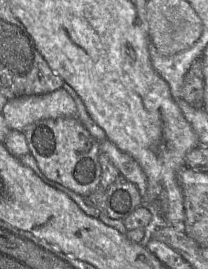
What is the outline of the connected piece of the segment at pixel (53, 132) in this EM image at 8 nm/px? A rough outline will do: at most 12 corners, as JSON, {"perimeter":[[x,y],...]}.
{"perimeter":[[78,117],[24,131],[40,170],[82,196],[100,186],[100,142]]}

